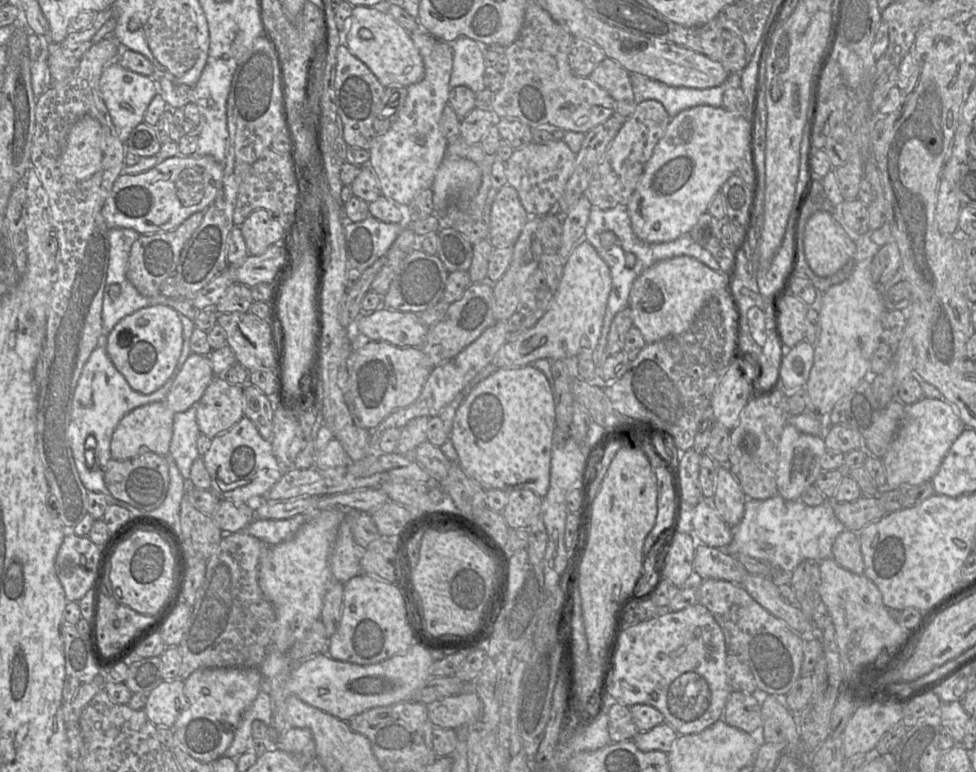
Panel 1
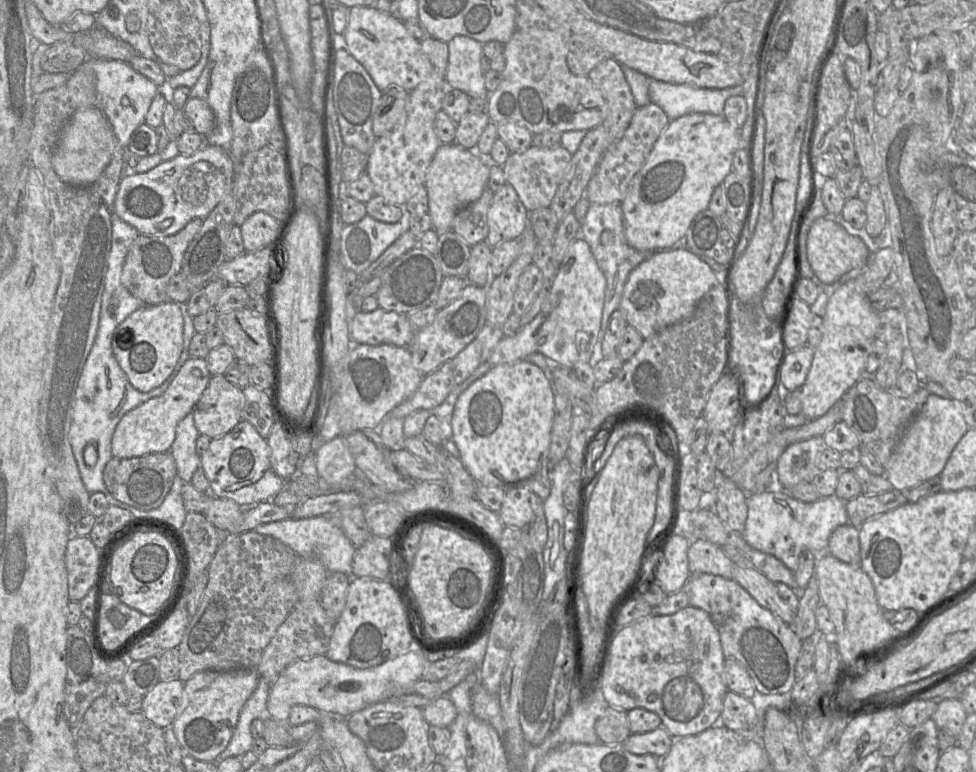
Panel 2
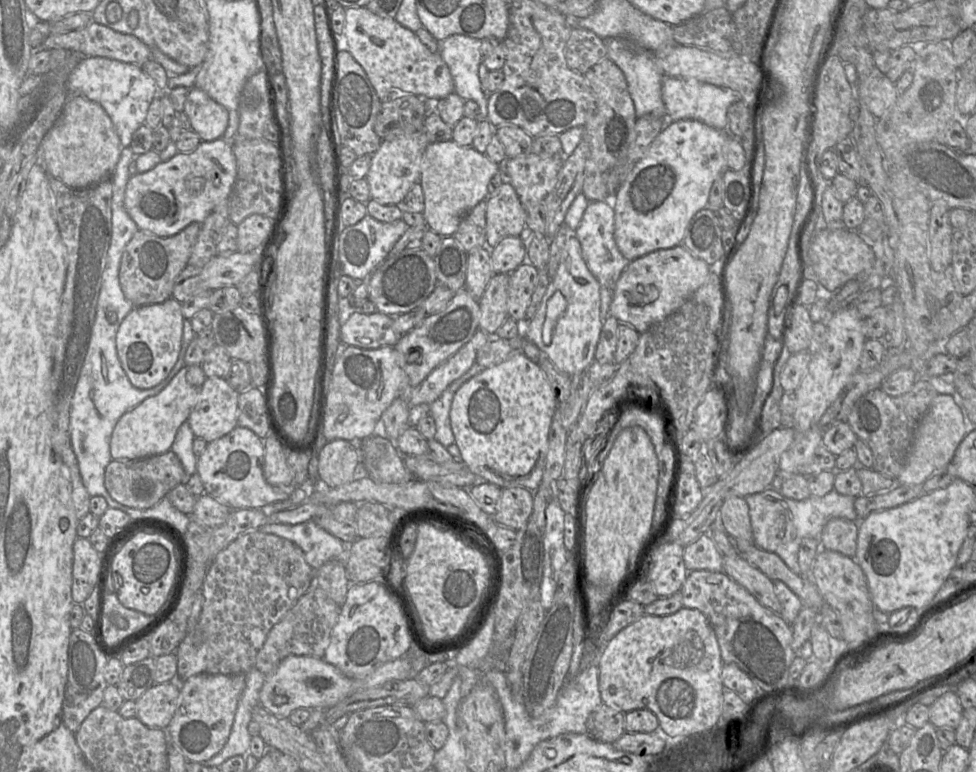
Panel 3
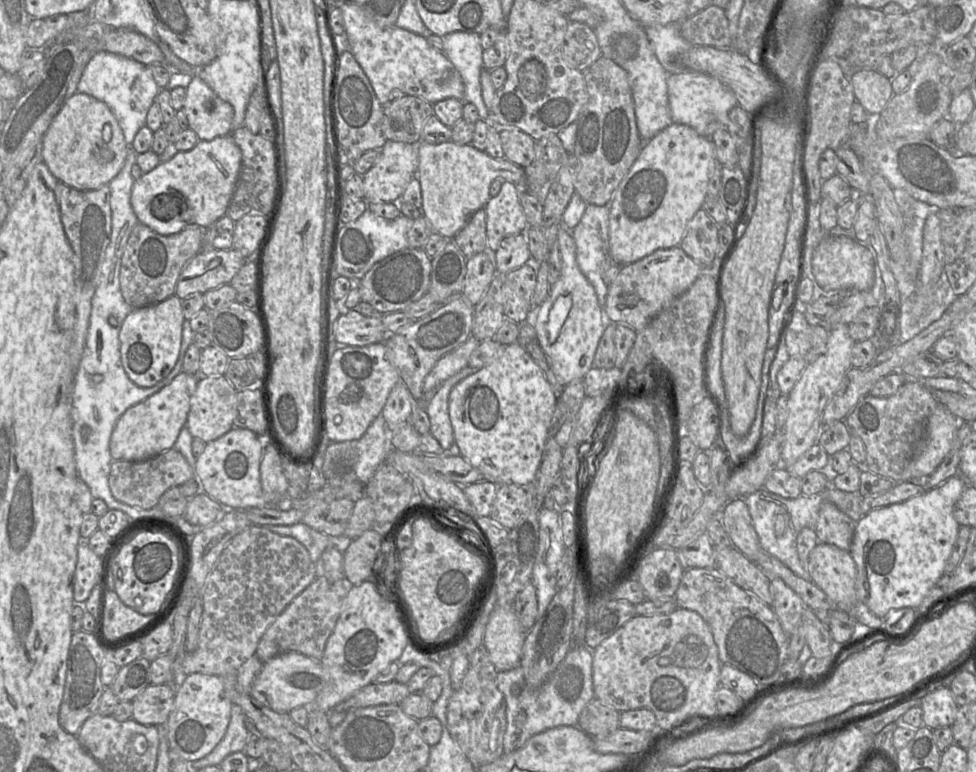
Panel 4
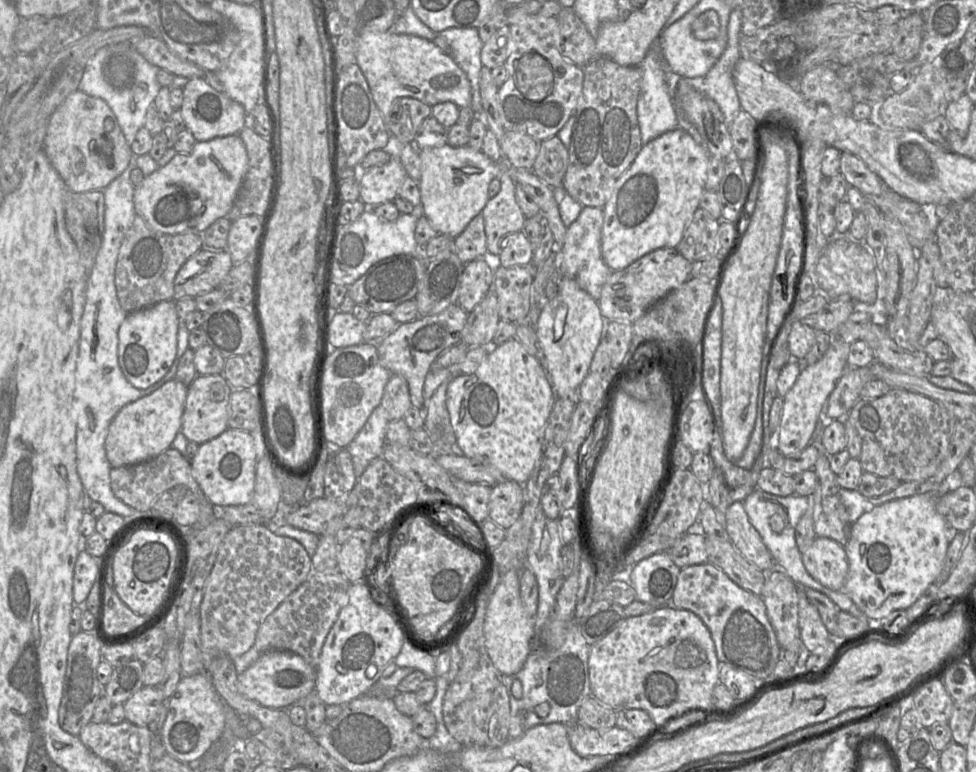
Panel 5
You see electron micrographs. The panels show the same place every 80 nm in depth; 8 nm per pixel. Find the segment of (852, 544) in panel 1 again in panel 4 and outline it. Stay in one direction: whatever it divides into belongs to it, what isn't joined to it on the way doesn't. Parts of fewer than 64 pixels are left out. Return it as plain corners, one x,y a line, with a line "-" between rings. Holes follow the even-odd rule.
822,503
814,527
818,543
832,544
840,549
850,551
855,524
835,504

